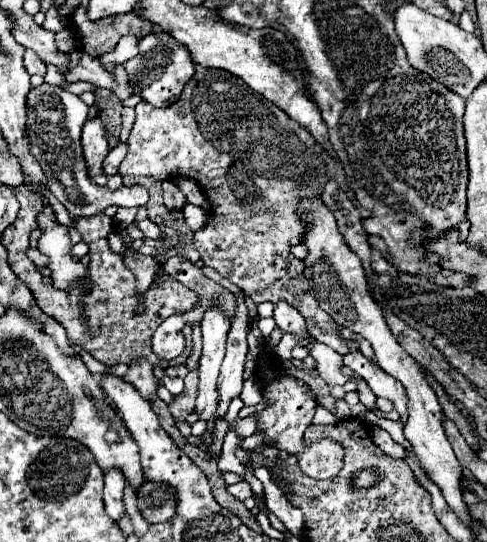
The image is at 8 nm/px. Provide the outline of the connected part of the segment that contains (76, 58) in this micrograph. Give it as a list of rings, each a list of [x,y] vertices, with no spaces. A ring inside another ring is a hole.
[[[81,49],[69,53],[69,67],[63,73],[63,77],[67,83],[89,81],[95,87],[105,87],[105,89],[115,87],[115,77],[101,67],[99,59],[91,57],[89,53],[83,53]]]

